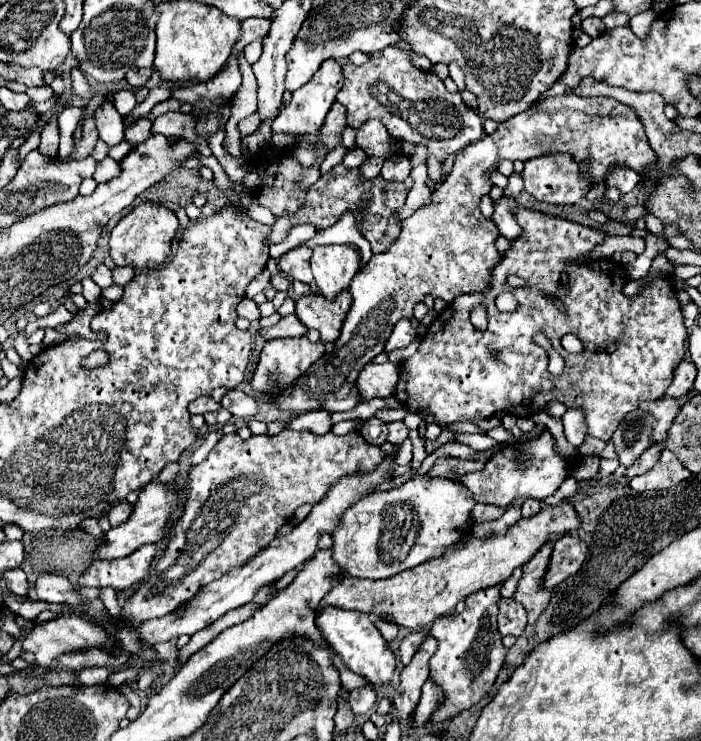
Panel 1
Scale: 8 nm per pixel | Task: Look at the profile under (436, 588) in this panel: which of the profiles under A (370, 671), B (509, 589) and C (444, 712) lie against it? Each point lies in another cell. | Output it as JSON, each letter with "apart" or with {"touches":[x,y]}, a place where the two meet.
{"A":{"touches":[346,609]},"B":{"touches":[511,575]},"C":{"touches":[481,589]}}

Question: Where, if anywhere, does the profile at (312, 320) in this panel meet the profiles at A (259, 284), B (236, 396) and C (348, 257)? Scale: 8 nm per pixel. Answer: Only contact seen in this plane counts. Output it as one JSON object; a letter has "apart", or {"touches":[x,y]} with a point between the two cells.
{"A":"apart","B":"apart","C":{"touches":[334,296]}}

